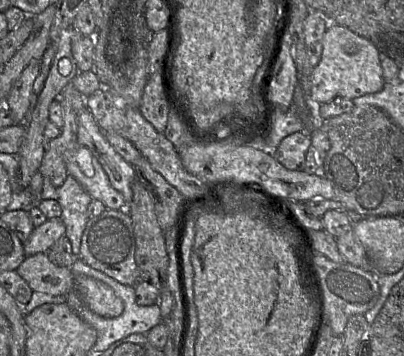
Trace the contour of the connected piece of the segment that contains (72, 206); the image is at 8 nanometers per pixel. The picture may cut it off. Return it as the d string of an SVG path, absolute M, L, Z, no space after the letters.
M67 175L63 185L59 187L53 186L44 177L39 197L42 200L54 200L60 205L60 220L66 227L65 237L71 242L73 254L78 256L82 234L89 219L87 208L92 197L71 175Z

